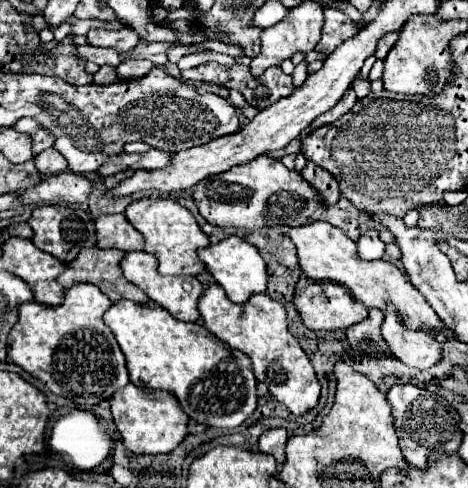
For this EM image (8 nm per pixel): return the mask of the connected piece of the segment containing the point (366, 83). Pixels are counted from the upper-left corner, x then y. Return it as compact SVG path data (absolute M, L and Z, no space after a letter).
M356 76L356 80L352 82L352 88L354 88L358 98L364 98L364 96L370 94L370 80L362 78L362 76Z

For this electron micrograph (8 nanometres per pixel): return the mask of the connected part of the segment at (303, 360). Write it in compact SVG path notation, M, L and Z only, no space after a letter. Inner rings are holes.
M210 284L198 298L198 310L204 326L222 342L246 352L252 360L254 374L260 382L268 384L268 392L292 410L292 414L304 414L314 408L320 398L320 382L314 368L300 348L298 340L288 332L286 310L280 302L268 294L252 294L248 302L234 304L220 284Z

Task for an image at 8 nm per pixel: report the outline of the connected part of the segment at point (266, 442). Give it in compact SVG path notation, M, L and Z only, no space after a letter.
M268 428L262 432L258 446L262 452L272 454L278 464L284 464L284 446L286 446L288 430L286 428Z

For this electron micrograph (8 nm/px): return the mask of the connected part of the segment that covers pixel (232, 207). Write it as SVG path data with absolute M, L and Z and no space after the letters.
M270 156L254 158L248 164L232 166L224 174L216 174L216 178L208 178L208 182L198 182L194 188L194 202L210 224L222 228L240 226L248 230L276 224L302 224L310 220L318 208L326 208L314 186L310 186L296 170L288 170L280 160Z

